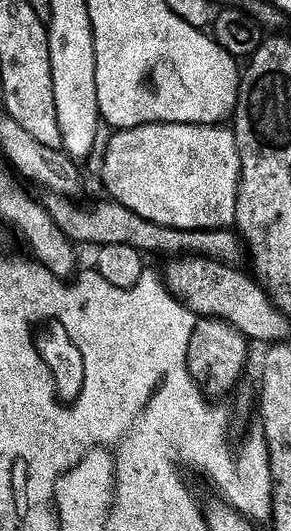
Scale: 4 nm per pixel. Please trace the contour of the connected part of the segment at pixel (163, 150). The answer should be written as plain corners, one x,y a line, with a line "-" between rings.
141,122
139,126
131,126
125,130
113,129
108,143
104,146
104,159
100,162
100,178
108,189
107,197
120,202
138,216
150,220
154,224
162,224
170,228
182,230
223,230
231,227
236,221
236,193
240,179
240,161
238,148
234,140
234,132
224,124
201,124
199,122

